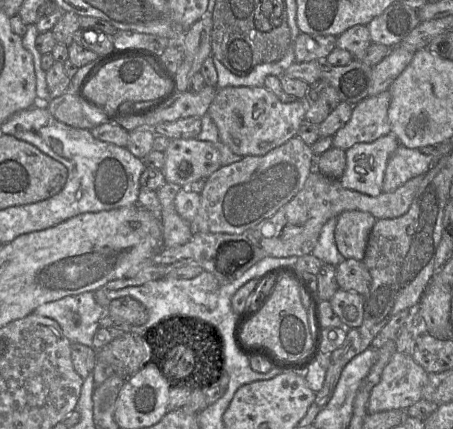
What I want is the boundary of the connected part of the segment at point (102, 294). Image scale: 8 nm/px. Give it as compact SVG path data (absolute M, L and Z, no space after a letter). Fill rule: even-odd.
M313 170L302 190L272 217L241 234L193 233L191 239L182 245L163 248L152 257L133 267L121 278L111 280L94 291L95 300L108 308L108 292L128 286L139 286L161 279L178 267L197 265L210 272L221 283L231 283L242 276L250 267L265 257L300 257L310 254L320 236L323 225L342 212L358 210L368 212L375 219L392 219L404 215L415 197L423 175L412 178L392 193L382 192L376 197L344 188L339 180L324 176Z

